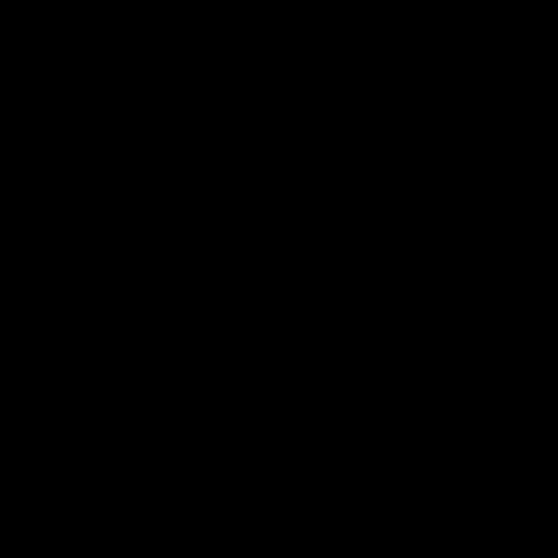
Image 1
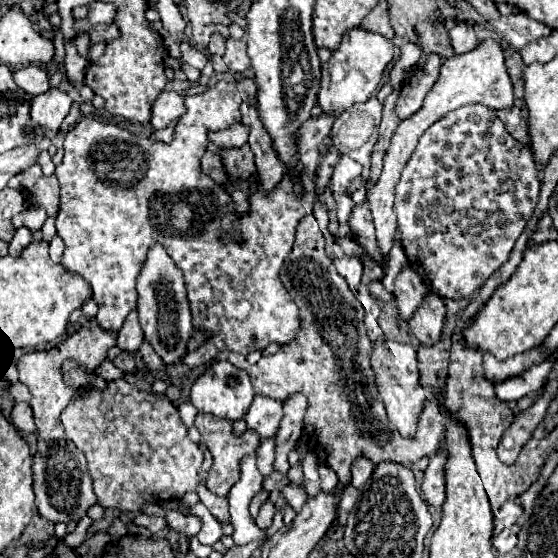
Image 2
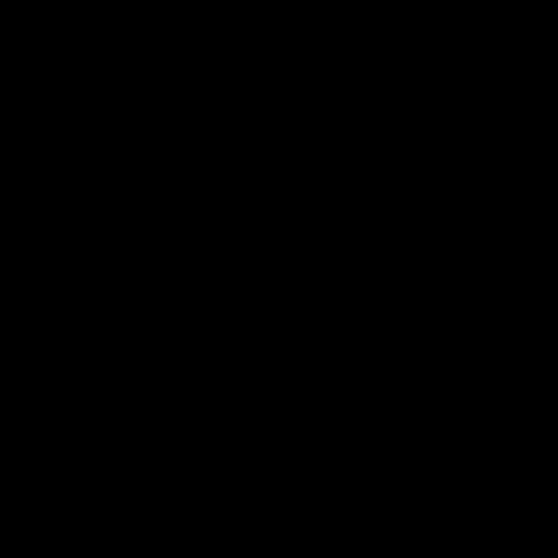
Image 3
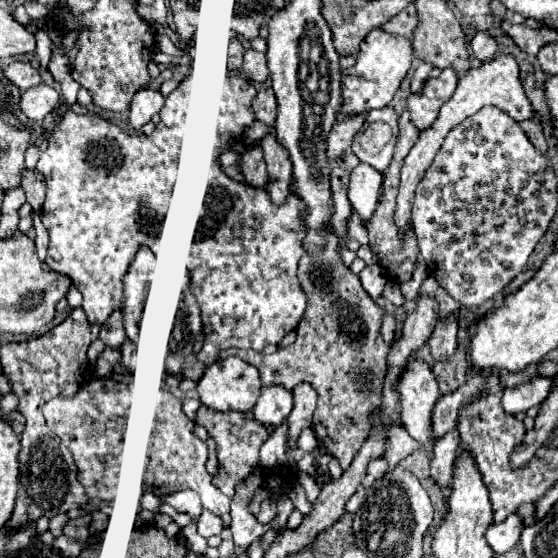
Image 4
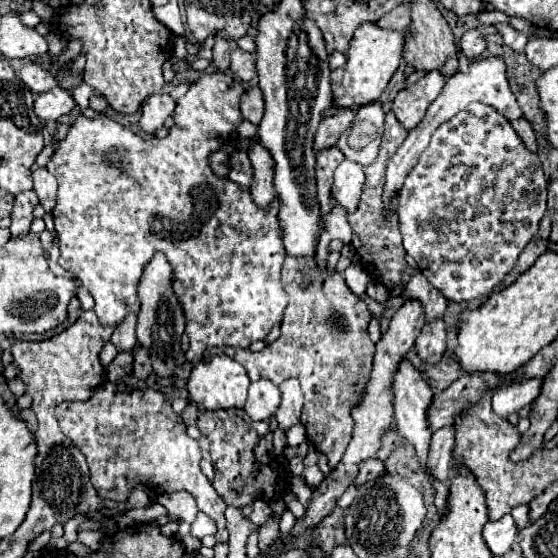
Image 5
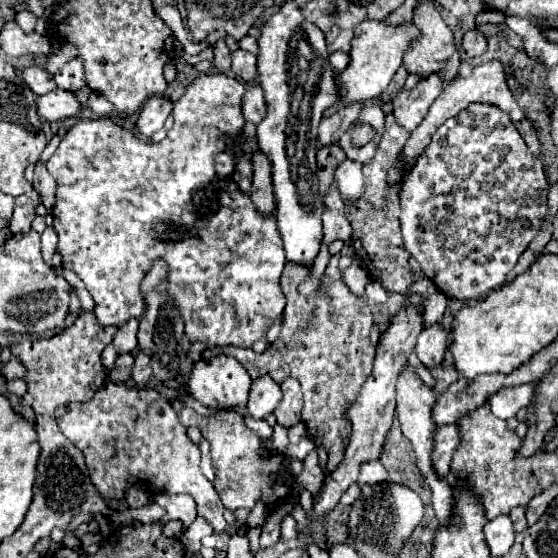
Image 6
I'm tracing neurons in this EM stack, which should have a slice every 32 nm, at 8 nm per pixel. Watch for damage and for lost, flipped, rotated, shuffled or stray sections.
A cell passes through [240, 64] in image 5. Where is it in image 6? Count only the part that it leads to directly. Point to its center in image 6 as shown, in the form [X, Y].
[244, 64]

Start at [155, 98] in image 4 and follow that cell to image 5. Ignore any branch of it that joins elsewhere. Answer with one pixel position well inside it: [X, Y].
[157, 109]

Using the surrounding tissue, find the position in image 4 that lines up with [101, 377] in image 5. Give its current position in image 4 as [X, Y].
[89, 375]

